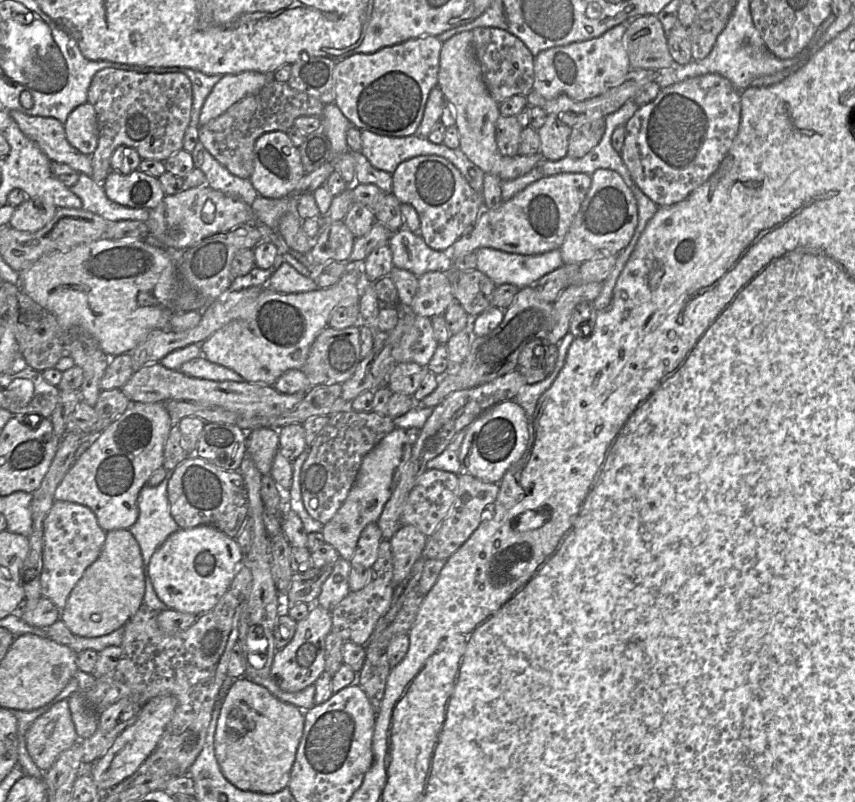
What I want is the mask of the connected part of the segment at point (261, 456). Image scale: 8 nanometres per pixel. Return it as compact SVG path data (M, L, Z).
M258 428L247 432L247 454L262 475L271 474L273 459L278 450L278 429Z

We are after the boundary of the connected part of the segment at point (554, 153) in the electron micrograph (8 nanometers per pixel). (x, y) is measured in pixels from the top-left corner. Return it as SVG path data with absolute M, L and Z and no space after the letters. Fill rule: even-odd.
M547 115L544 125L537 132L540 137L540 155L543 159L558 161L567 156L571 127L555 115Z

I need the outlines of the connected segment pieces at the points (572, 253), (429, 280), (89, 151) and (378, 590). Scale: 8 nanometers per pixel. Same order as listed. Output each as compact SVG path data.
M609 169L591 175L590 189L559 249L564 264L582 264L602 255L617 255L631 241L638 222L636 199L622 177Z
M432 271L418 277L418 289L408 308L416 315L443 315L454 301L452 287L444 272Z
M88 102L76 107L67 117L65 134L68 142L81 153L91 156L98 145L96 111Z
M382 539L378 549L377 560L371 573L371 580L359 591L349 592L331 611L332 629L344 642L366 645L379 619L390 607L394 593L392 549L388 540Z

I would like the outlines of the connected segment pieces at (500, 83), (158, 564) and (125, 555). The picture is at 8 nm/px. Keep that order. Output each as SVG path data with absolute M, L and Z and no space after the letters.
M495 27L472 30L474 54L480 64L484 83L499 105L514 95L527 96L533 91L534 56L526 45L510 32Z
M212 526L179 529L151 556L149 578L158 598L169 609L201 615L211 610L225 594L243 559L236 540Z
M128 529L106 533L99 557L86 568L70 592L60 620L73 635L94 638L110 634L125 623L144 603L143 559L138 542Z

